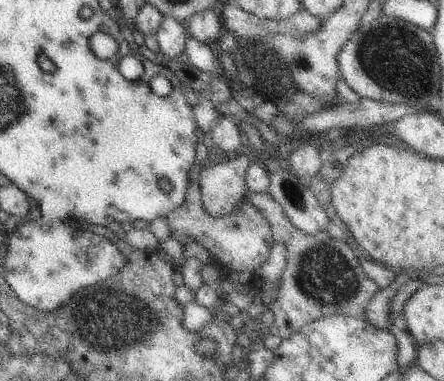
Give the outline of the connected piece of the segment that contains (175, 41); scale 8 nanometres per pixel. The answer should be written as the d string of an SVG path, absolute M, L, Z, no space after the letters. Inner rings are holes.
M166 16L155 34L160 51L166 57L176 58L185 53L185 45L190 37L188 28L175 17Z

